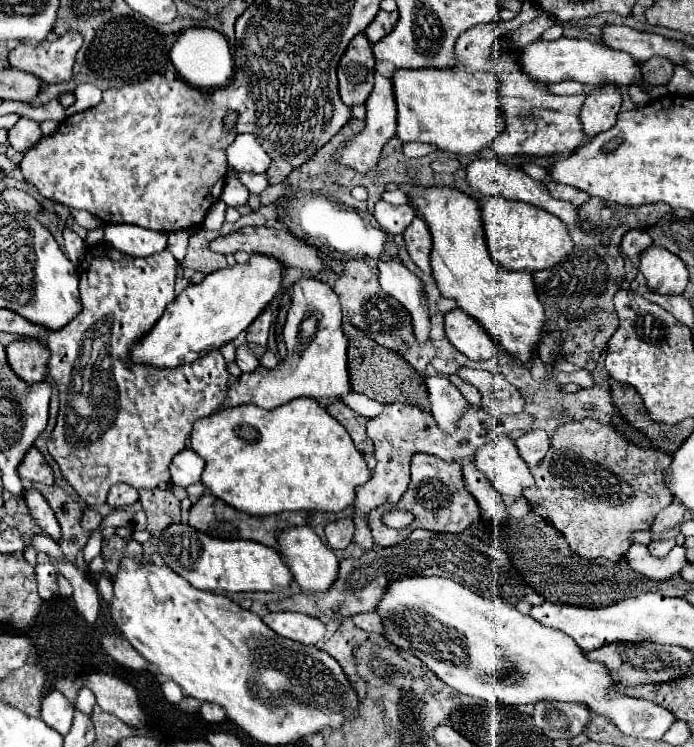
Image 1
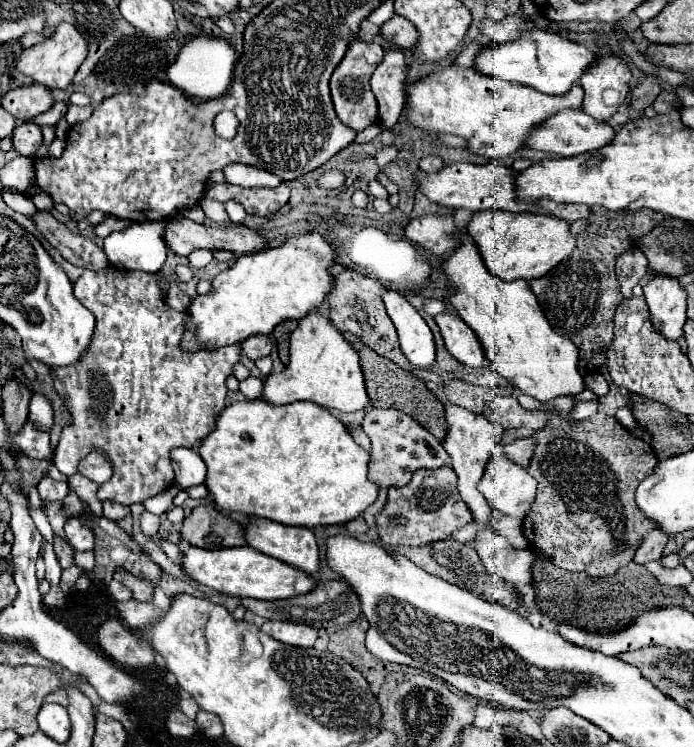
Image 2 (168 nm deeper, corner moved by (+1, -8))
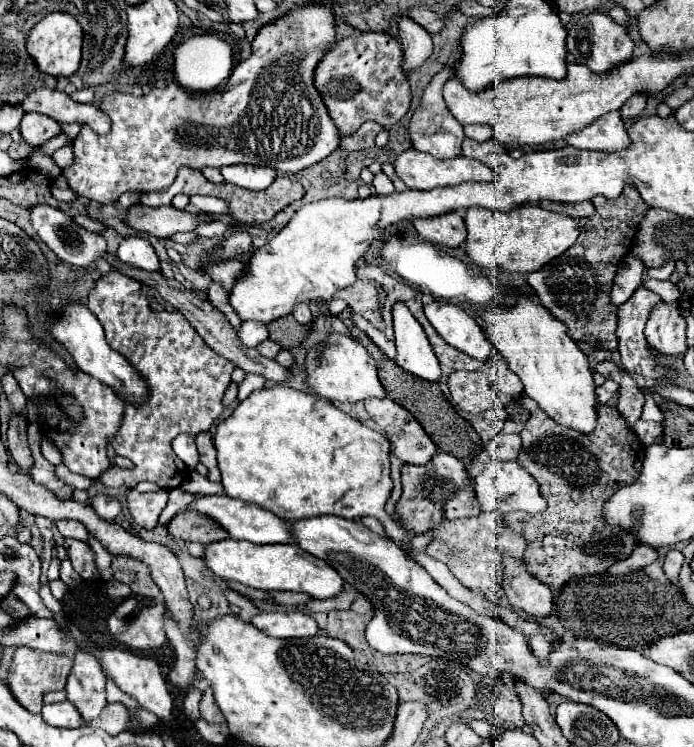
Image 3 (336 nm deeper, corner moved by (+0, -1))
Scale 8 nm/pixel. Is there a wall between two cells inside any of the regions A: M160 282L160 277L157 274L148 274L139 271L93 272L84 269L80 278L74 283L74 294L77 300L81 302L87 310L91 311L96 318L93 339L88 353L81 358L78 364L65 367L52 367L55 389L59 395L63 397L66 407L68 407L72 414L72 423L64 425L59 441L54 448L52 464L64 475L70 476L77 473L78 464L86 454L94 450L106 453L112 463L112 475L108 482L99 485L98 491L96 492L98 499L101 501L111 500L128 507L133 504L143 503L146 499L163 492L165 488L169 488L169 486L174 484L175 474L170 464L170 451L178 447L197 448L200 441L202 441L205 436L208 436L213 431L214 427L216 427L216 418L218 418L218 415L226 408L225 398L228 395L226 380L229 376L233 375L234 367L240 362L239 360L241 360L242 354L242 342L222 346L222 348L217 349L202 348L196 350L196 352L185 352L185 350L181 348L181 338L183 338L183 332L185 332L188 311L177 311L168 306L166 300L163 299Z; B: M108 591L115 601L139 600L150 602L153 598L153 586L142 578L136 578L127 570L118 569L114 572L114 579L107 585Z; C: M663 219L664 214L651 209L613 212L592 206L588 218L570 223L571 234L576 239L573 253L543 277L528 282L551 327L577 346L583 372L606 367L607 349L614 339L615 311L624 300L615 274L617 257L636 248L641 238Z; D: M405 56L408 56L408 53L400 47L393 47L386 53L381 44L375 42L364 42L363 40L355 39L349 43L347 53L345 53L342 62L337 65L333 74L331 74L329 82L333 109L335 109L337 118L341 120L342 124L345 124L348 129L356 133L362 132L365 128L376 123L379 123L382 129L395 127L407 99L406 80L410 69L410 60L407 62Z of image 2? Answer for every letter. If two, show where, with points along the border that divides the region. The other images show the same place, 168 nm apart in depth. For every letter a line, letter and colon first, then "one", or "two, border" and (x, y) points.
A: one
B: two, border (113, 579), (119, 581), (133, 598)
C: one
D: two, border (386, 53), (368, 79), (370, 90), (377, 103), (379, 122)

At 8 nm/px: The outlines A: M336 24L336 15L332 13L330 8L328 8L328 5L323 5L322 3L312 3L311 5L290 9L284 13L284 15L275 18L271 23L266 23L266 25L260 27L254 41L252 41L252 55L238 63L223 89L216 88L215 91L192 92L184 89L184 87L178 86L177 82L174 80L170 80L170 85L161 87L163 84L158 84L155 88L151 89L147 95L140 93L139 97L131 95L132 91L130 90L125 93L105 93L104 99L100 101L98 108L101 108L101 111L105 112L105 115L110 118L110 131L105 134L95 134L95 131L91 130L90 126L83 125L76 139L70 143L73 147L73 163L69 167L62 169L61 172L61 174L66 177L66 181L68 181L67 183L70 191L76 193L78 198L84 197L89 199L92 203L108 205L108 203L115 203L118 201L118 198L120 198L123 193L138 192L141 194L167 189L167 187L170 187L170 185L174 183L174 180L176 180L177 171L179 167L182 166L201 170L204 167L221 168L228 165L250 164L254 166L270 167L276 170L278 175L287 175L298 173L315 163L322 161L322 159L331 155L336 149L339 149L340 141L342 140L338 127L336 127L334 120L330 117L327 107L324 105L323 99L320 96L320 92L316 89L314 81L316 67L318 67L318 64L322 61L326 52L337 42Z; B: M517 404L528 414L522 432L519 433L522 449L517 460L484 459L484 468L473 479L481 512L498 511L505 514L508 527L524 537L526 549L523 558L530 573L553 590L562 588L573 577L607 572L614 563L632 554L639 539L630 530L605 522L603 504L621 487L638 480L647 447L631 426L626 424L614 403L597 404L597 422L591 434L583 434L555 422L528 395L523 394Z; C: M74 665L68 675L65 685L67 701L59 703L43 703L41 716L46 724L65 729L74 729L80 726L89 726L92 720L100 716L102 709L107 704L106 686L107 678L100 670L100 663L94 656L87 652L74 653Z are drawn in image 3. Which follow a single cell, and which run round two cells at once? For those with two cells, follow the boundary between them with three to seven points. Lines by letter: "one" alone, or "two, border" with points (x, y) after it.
A: one
B: two, border (517, 459), (537, 482), (538, 491), (546, 506), (536, 513), (511, 511), (505, 514)
C: two, border (67, 700), (79, 714), (83, 725)

